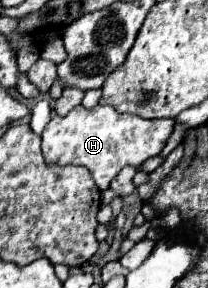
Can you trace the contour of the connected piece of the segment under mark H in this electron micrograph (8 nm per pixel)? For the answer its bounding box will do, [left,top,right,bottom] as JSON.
[43,105,175,191]

